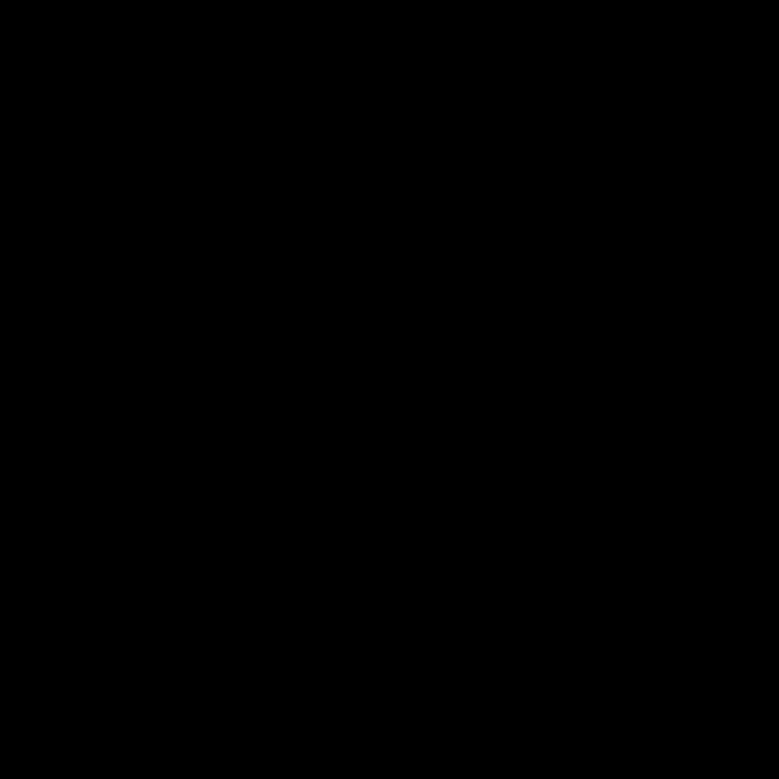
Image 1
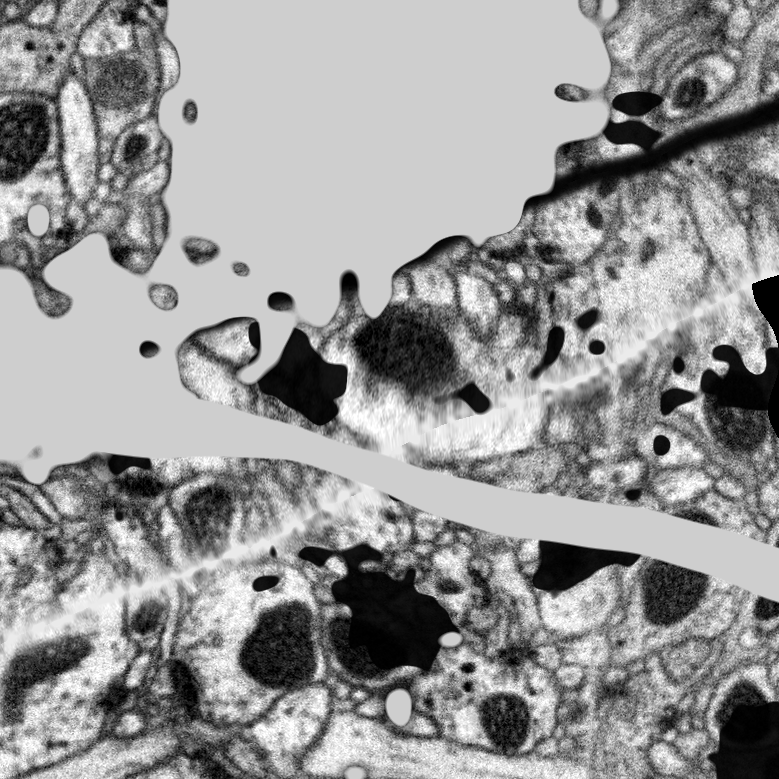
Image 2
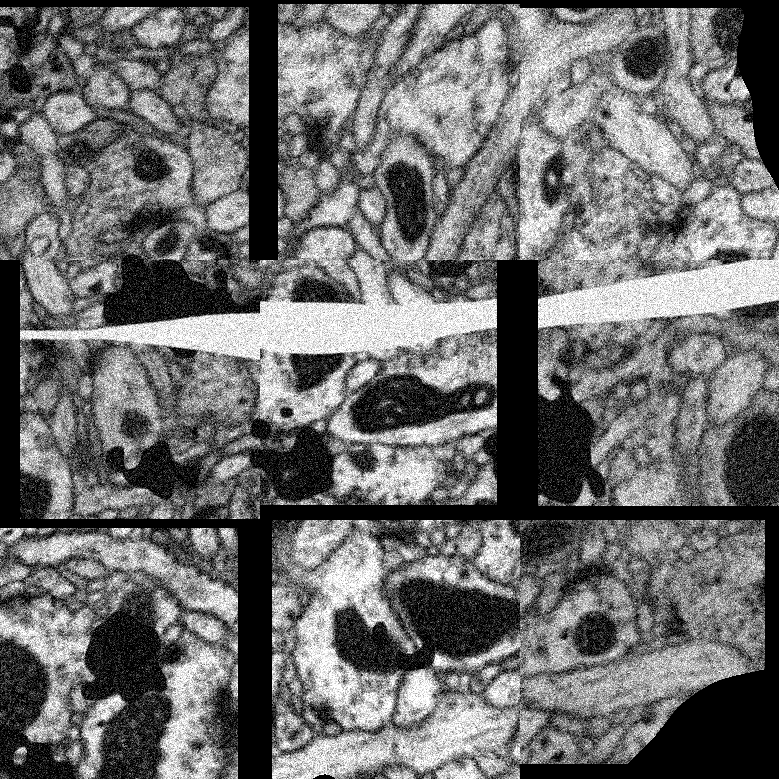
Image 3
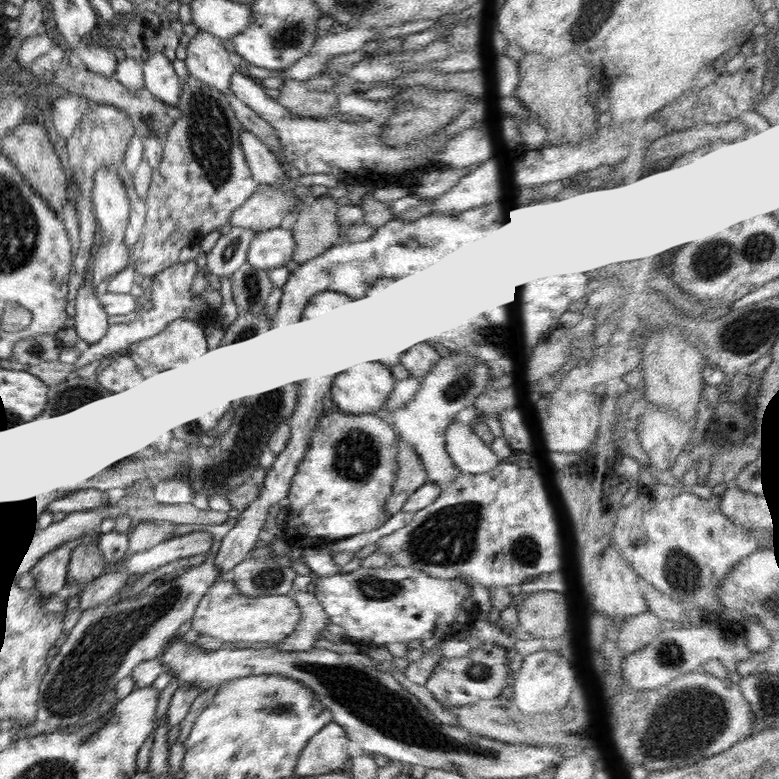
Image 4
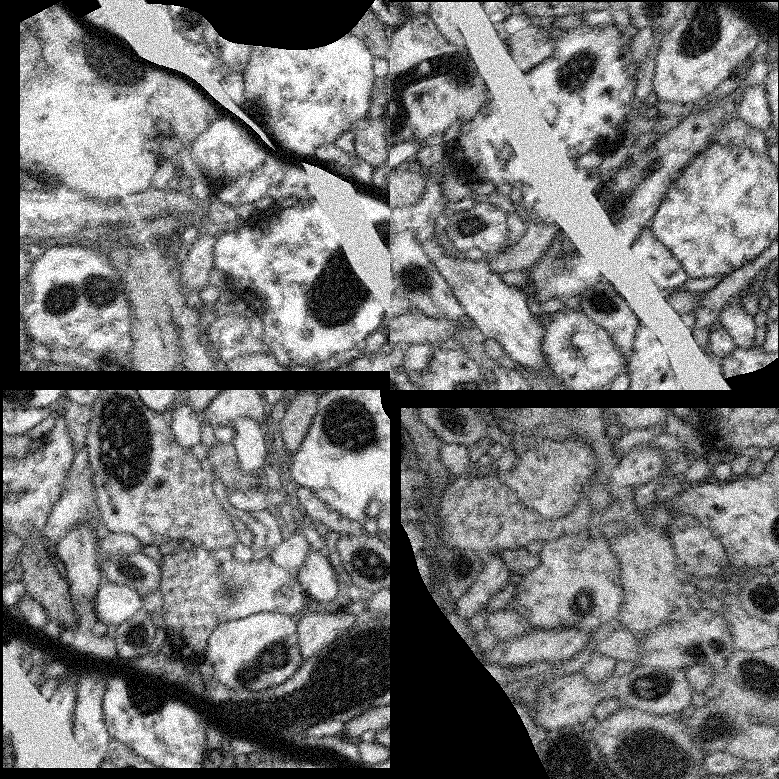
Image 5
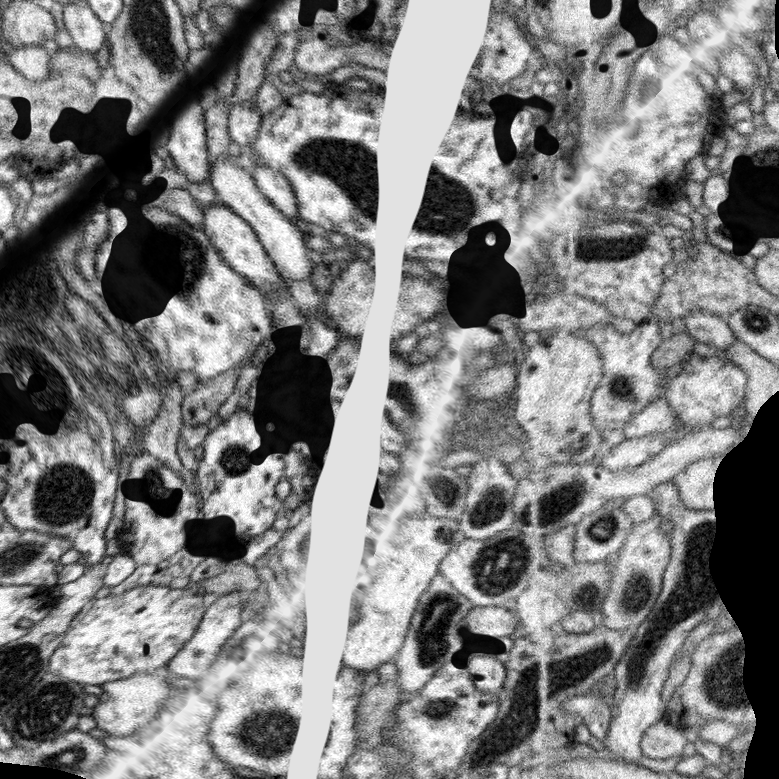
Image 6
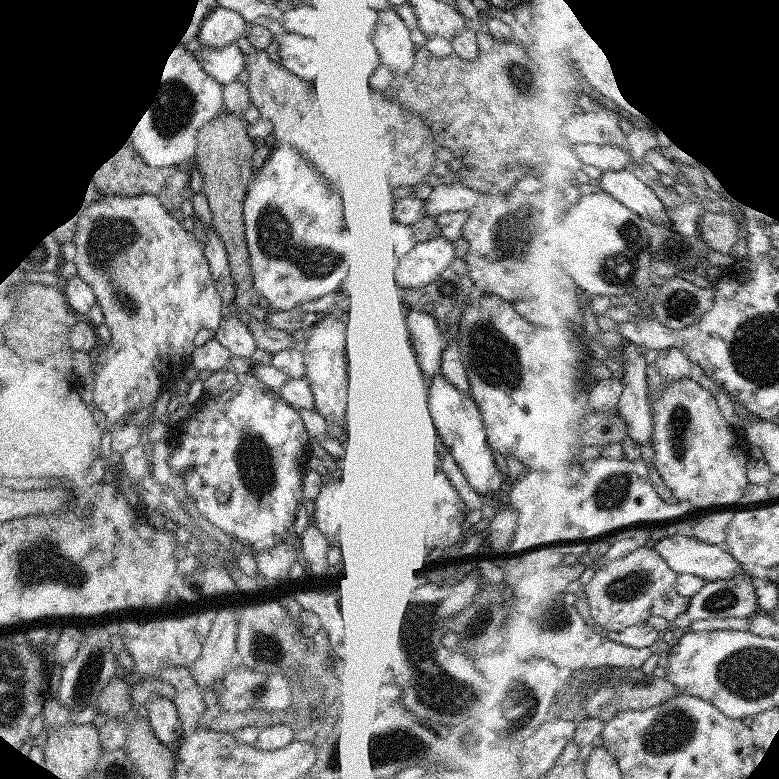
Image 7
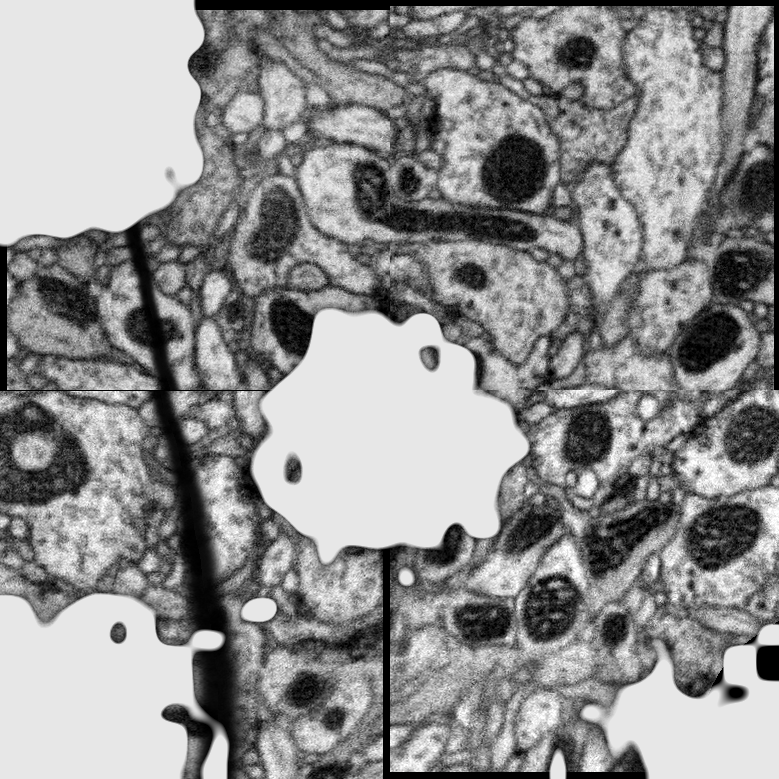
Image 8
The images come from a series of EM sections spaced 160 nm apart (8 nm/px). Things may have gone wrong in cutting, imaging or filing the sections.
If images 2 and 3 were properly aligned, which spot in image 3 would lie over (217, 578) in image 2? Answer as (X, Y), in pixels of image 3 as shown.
(315, 582)

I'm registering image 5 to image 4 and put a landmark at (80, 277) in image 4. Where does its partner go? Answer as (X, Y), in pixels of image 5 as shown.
(298, 505)

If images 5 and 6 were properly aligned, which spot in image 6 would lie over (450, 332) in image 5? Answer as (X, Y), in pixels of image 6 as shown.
(433, 647)

